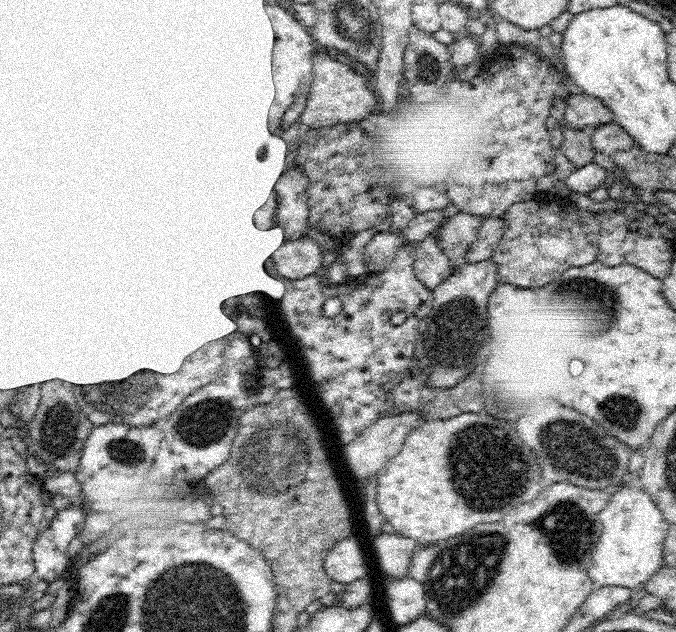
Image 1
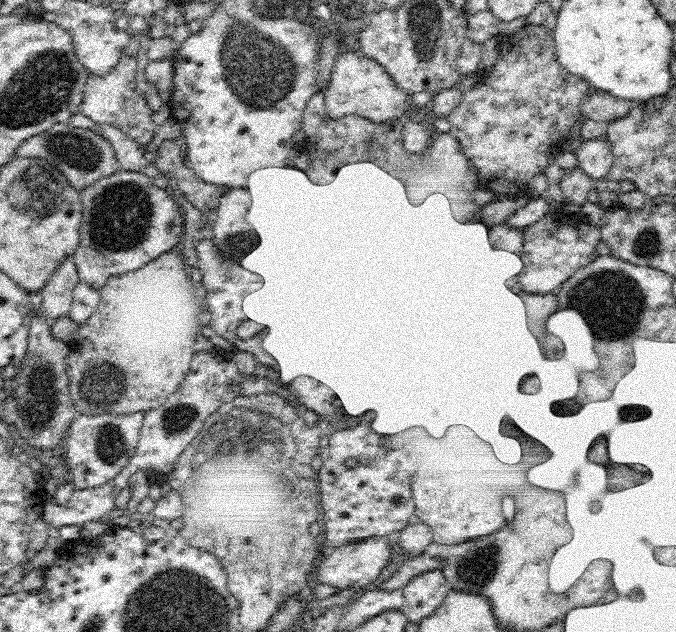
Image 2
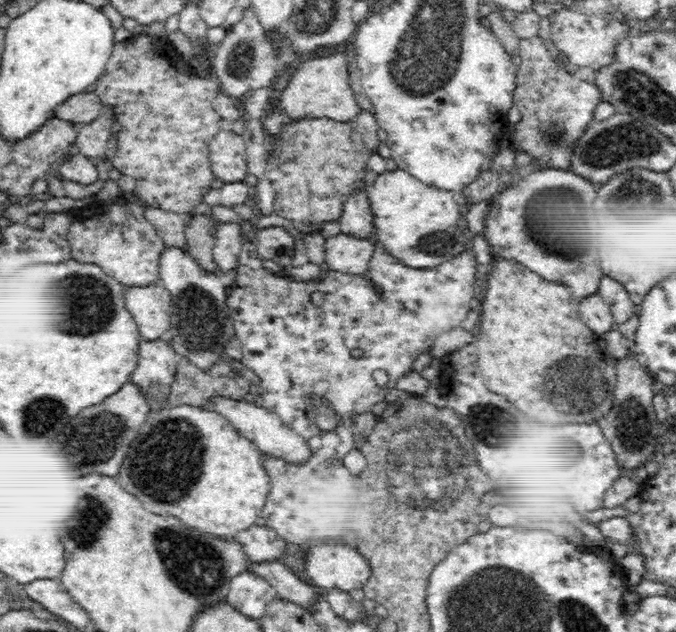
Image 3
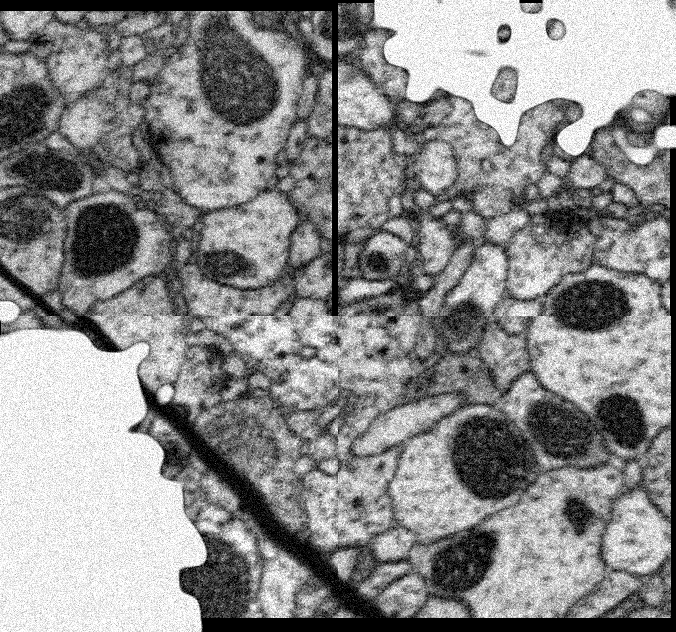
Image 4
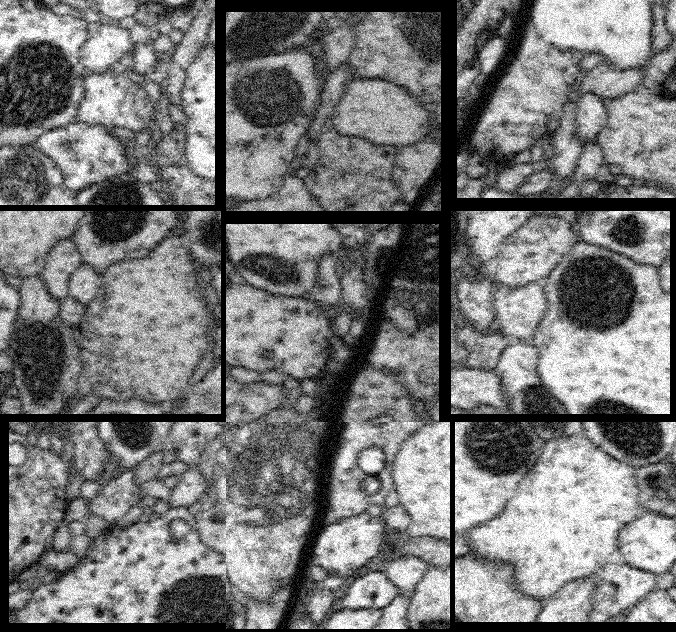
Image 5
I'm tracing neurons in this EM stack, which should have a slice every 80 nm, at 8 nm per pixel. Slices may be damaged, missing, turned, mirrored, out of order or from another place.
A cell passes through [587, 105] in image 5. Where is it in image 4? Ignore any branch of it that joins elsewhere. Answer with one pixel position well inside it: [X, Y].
[586, 172]

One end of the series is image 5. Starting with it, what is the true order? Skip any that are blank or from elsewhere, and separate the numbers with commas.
5, 2, 4, 3, 1

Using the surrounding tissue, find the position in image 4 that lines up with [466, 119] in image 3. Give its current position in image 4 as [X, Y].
[192, 141]

